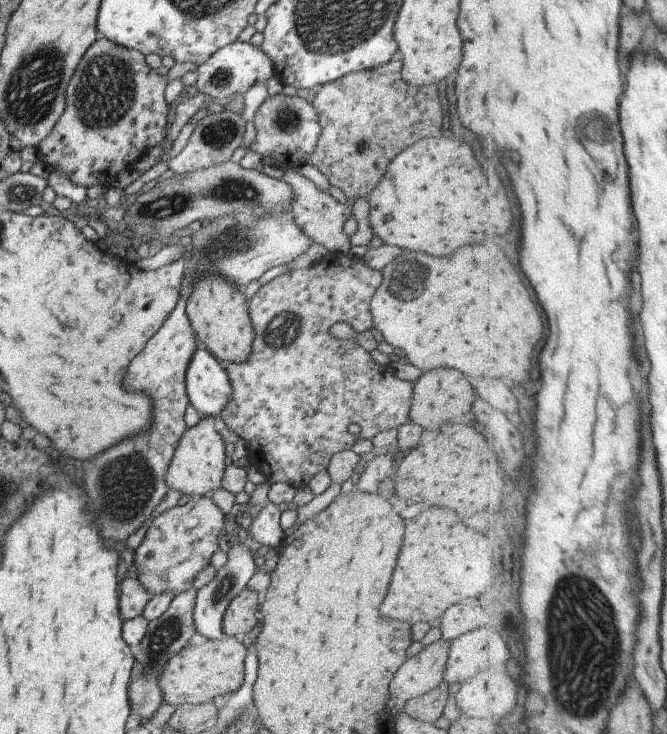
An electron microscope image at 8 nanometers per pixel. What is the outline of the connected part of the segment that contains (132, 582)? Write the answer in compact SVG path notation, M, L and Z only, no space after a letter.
M129 565L127 576L119 582L119 612L121 612L121 616L130 619L141 615L150 596L150 592L138 579L136 570Z

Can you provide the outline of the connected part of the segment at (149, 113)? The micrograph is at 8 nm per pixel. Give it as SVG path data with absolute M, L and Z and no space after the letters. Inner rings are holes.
M97 36L89 50L85 50L69 80L61 116L51 132L36 146L39 159L48 171L63 171L73 184L85 188L93 184L108 187L118 172L131 168L147 148L155 146L165 136L168 106L163 90L166 84L167 78L149 69L140 52Z

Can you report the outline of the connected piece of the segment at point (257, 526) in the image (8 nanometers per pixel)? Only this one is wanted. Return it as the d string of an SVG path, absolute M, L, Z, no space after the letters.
M268 501L267 504L260 506L258 514L250 520L250 529L253 543L259 545L265 541L278 539L282 534L281 510L277 505Z

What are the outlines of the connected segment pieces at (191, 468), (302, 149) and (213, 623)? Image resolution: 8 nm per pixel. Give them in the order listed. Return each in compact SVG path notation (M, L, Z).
M199 418L196 425L187 427L177 439L164 474L169 490L178 490L181 495L189 494L191 498L210 496L212 490L218 489L226 467L223 453L225 444L217 433L217 418Z
M282 93L268 94L254 112L253 122L255 136L252 143L247 145L266 164L280 166L280 170L284 170L295 169L299 164L308 162L320 133L317 115L310 105L308 95L299 93L288 97Z
M249 542L233 543L226 552L226 562L215 569L213 578L196 591L192 621L194 629L207 639L220 639L225 637L222 631L222 614L227 604L236 597L247 584L248 578L254 573L254 558L249 548Z

